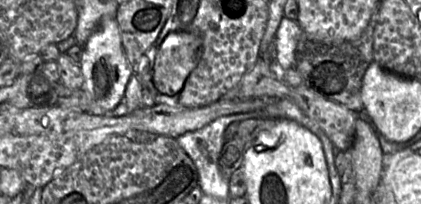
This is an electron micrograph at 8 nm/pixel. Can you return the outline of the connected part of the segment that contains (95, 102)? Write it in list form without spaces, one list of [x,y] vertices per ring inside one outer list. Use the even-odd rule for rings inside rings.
[[[115,16],[102,18],[97,29],[83,46],[79,64],[84,78],[81,90],[89,99],[88,113],[111,115],[123,101],[129,81],[134,74],[122,46],[121,33]]]

